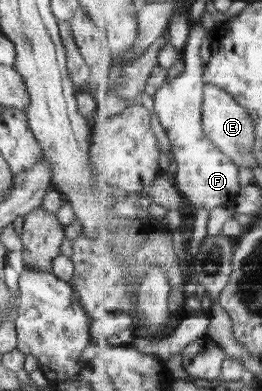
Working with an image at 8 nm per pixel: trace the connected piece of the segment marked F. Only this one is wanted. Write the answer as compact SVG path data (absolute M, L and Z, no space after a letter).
M192 26L183 50L183 57L187 61L187 69L181 75L163 83L163 88L157 95L153 95L154 111L157 113L161 125L168 135L171 152L177 163L177 172L173 175L175 184L188 196L196 209L227 206L234 208L240 202L244 180L239 174L240 165L227 152L223 151L208 135L204 124L204 111L207 103L206 75L208 64L203 57L203 43L205 31L200 26Z

